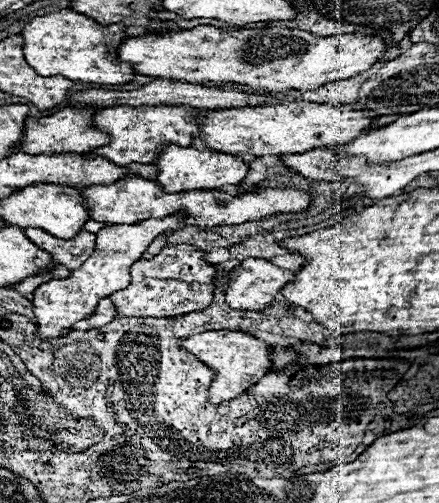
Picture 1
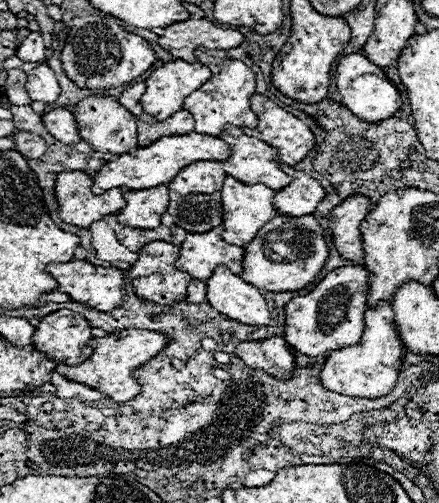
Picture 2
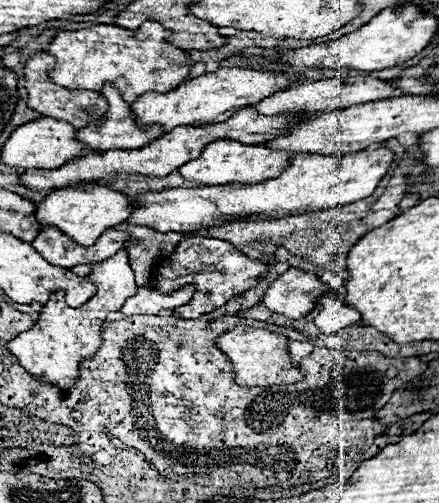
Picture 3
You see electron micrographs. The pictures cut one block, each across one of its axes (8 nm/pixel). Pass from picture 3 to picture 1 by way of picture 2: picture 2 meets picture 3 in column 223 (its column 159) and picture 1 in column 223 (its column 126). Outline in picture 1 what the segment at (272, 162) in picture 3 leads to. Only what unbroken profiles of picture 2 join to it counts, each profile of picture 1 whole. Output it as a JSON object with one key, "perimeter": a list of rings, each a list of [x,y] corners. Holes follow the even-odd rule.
{"perimeter":[[[166,146],[160,150],[156,156],[158,166],[158,178],[156,182],[166,190],[166,192],[188,192],[188,190],[220,190],[224,186],[238,186],[244,176],[248,174],[248,162],[244,162],[238,156],[224,154],[224,152],[214,152],[208,148],[182,148],[182,146]]]}

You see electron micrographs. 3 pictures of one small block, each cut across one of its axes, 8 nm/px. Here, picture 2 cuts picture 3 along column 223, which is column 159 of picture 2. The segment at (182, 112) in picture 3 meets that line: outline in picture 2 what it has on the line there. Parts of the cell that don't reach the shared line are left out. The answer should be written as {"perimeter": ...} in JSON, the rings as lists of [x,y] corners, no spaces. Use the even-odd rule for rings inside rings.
{"perimeter":[[[174,60],[174,62],[168,62],[164,64],[162,68],[154,70],[150,74],[150,78],[146,80],[146,92],[140,100],[142,104],[142,110],[146,114],[150,114],[154,120],[166,120],[168,116],[172,116],[174,112],[182,110],[182,104],[184,104],[184,98],[188,94],[192,94],[196,88],[200,88],[204,82],[208,82],[212,76],[212,72],[208,68],[204,68],[204,64],[200,62],[184,62],[184,60]]]}

